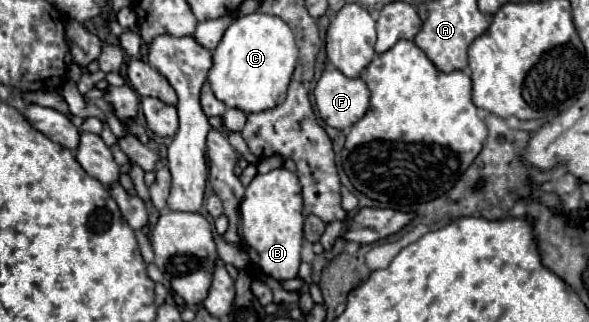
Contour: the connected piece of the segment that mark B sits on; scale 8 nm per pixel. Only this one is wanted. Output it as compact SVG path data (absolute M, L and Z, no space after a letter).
M285 168L271 170L269 174L257 174L245 190L245 198L239 208L243 224L243 240L249 246L249 254L255 266L275 280L289 280L297 276L301 264L301 240L303 240L303 216L301 216L301 184L297 176Z

